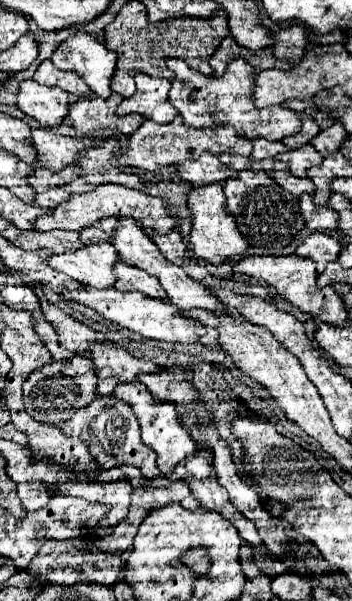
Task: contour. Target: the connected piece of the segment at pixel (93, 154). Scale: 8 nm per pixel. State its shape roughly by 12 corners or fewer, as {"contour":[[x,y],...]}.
{"contour":[[118,140],[88,148],[78,160],[82,176],[64,184],[68,194],[106,182],[140,188],[114,158]]}

